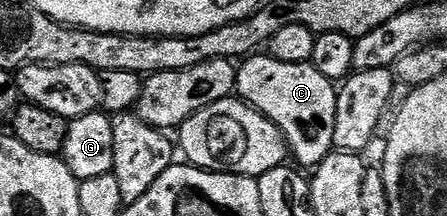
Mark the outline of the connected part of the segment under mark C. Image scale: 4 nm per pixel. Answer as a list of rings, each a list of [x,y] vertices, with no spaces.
[[[251,55],[238,66],[235,88],[242,100],[258,113],[265,114],[283,132],[290,156],[296,157],[300,166],[317,166],[336,148],[333,133],[337,114],[337,89],[314,65],[281,63],[266,55]]]

